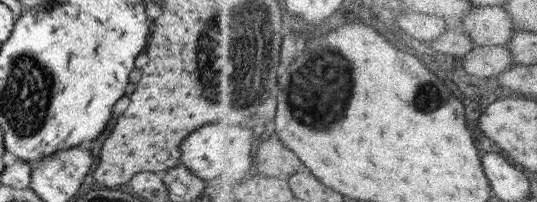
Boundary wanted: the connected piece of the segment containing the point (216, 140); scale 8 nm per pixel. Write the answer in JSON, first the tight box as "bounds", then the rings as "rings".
{"bounds":[180,124,255,182],"rings":[[[206,124],[190,132],[180,142],[180,162],[202,180],[243,182],[255,165],[254,138],[249,125],[222,126],[222,124]]]}

